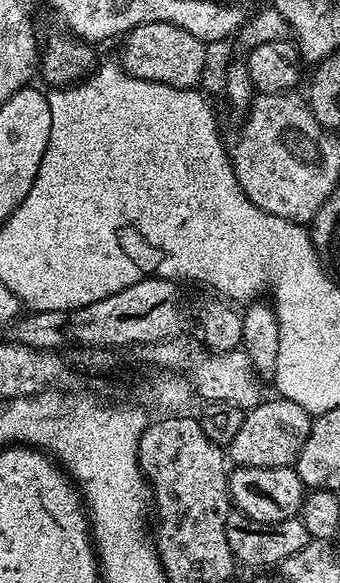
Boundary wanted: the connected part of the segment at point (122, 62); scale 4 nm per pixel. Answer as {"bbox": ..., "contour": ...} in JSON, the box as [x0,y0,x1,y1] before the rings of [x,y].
{"bbox":[118,22,208,89],"contour":[[[150,22],[140,24],[123,37],[118,63],[124,71],[136,80],[153,80],[156,84],[165,84],[171,88],[195,89],[204,72],[204,63],[208,56],[206,46],[194,34],[186,34],[173,24]]]}

